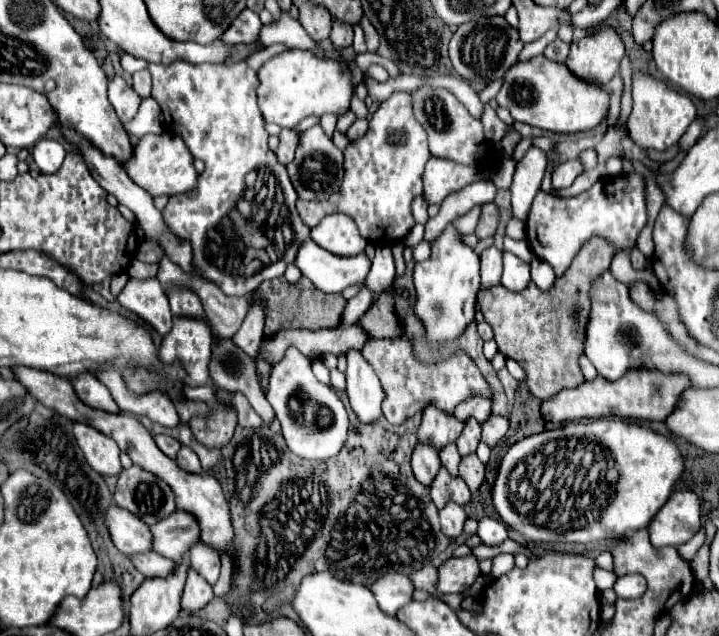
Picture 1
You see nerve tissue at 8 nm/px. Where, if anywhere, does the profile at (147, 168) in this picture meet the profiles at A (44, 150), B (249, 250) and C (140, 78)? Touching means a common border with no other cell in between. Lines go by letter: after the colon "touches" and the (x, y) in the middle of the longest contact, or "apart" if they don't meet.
A: apart
B: touches (183, 141)
C: apart

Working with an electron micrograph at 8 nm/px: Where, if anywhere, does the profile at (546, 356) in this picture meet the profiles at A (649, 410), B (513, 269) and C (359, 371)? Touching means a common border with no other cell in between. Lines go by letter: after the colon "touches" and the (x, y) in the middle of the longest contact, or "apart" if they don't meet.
A: touches (561, 390)
B: touches (514, 291)
C: apart

